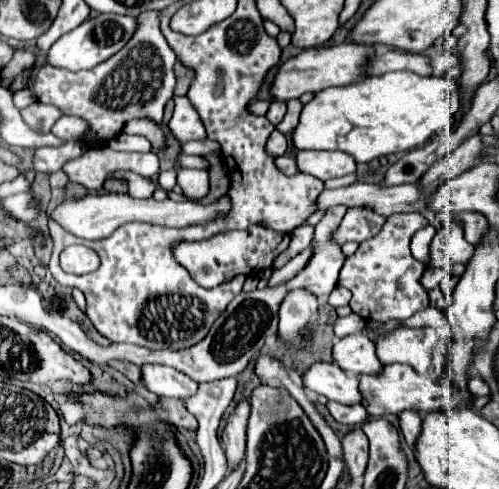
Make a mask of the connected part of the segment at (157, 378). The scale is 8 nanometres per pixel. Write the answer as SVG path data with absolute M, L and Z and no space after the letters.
M143 364L141 366L141 380L145 388L157 396L167 396L167 398L183 398L187 400L195 390L197 382L191 380L189 376L169 368L169 366L159 366L159 364Z

